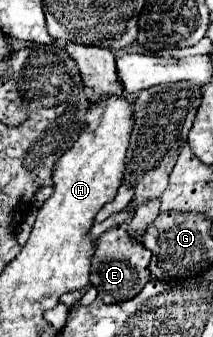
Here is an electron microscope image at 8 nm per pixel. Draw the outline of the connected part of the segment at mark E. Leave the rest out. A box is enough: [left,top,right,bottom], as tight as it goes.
[90,226,150,304]

